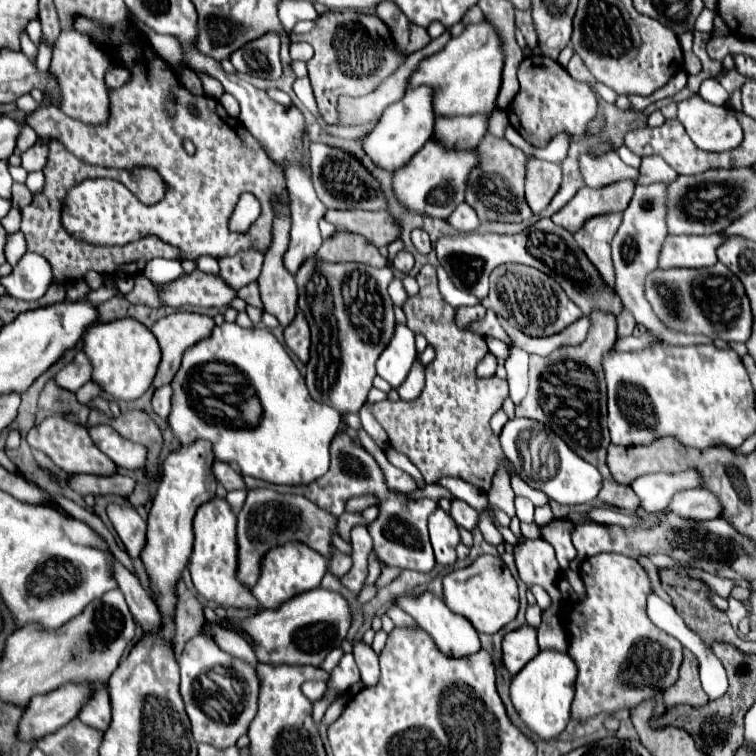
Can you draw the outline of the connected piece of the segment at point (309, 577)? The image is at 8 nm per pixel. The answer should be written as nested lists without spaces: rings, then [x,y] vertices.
[[[290,542],[288,546],[278,546],[266,554],[262,562],[260,580],[252,588],[252,594],[262,608],[278,608],[282,602],[290,600],[292,596],[318,588],[326,570],[328,570],[326,558],[322,558],[318,552],[310,550],[300,542]]]

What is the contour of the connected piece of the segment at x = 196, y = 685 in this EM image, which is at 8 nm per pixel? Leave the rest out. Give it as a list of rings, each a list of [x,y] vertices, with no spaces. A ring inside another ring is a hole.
[[[198,634],[186,642],[178,664],[179,690],[186,704],[186,714],[192,722],[194,740],[212,744],[220,750],[234,746],[236,740],[247,733],[249,724],[256,714],[260,690],[256,668],[248,662],[242,662],[242,676],[238,676],[232,666],[232,656],[220,650],[216,642],[206,634]]]

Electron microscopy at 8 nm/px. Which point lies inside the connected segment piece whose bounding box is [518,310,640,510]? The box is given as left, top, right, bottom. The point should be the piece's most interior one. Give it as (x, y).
(573, 402)

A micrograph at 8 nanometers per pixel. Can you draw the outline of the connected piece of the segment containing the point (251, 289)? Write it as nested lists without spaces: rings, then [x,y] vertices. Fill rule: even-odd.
[[[248,284],[246,288],[238,290],[238,296],[250,304],[250,306],[256,306],[256,308],[262,308],[262,300],[260,300],[260,294],[258,294],[258,284]]]

